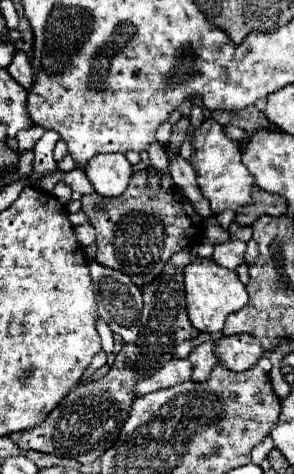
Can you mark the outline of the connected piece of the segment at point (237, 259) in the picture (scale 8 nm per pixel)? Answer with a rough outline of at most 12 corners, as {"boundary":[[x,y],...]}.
{"boundary":[[245,241],[215,245],[213,261],[225,269],[243,263]]}

